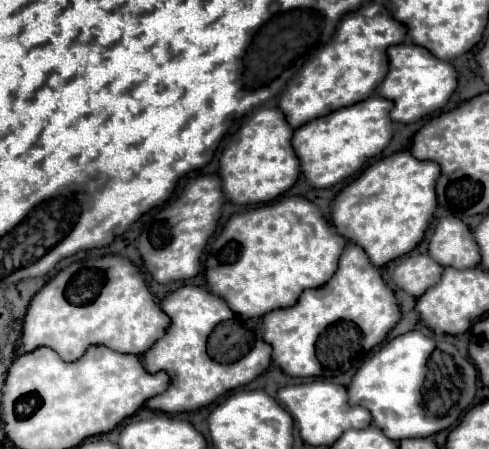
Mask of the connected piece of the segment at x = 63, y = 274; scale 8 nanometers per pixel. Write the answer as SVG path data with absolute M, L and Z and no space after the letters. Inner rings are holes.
M102 255L68 265L34 295L24 317L20 345L24 353L36 347L50 347L64 361L80 359L92 345L106 345L118 353L142 355L164 335L168 325L170 319L160 311L144 273L126 257Z

